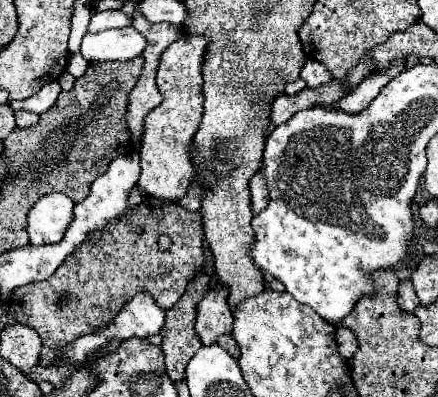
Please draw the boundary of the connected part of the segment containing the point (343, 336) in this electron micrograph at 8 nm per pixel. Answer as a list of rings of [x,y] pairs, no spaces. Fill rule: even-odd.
[[[337,327],[337,343],[339,343],[339,349],[345,353],[347,359],[351,359],[359,347],[355,333],[351,329],[345,329],[345,327]]]

